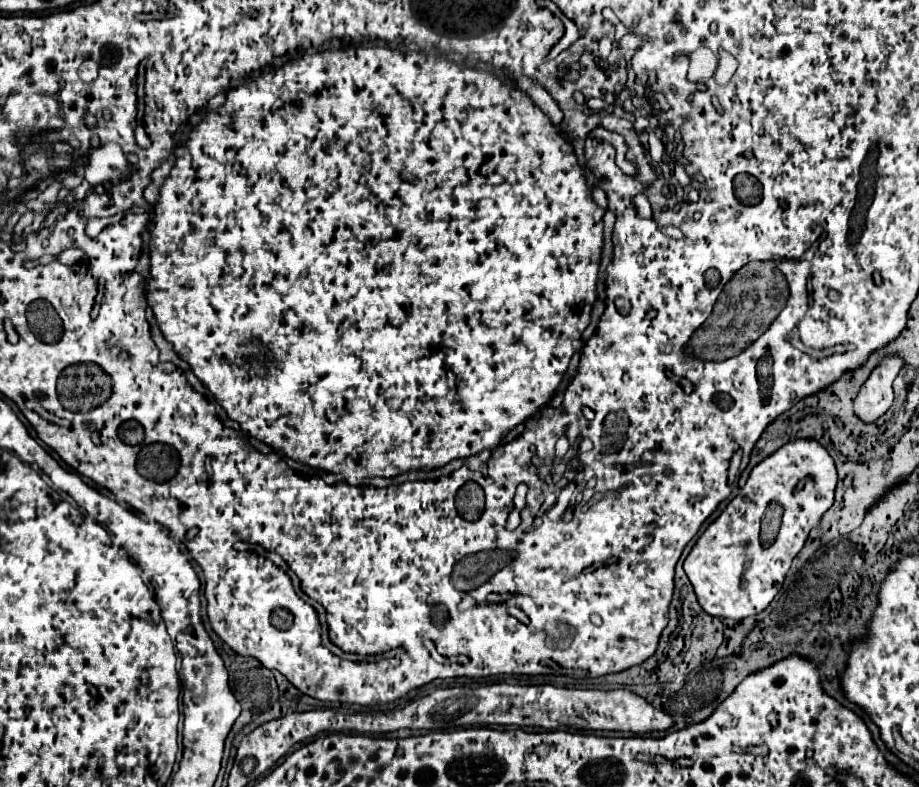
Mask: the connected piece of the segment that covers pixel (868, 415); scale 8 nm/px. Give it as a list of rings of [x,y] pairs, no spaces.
[[[890,357],[880,363],[862,385],[858,397],[854,399],[854,415],[864,423],[878,421],[894,403],[892,381],[902,367],[902,359]]]

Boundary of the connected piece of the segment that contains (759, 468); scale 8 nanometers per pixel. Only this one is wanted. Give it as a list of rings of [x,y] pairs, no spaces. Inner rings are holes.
[[[796,439],[792,443],[786,443],[774,455],[770,455],[760,465],[756,465],[742,493],[734,497],[728,503],[728,507],[722,511],[722,515],[708,525],[708,529],[698,537],[696,545],[692,547],[692,551],[688,553],[684,561],[684,571],[694,587],[700,607],[712,617],[736,619],[736,621],[764,611],[772,603],[776,593],[780,591],[784,577],[790,569],[790,563],[804,547],[808,533],[818,525],[822,515],[832,507],[836,479],[838,479],[836,467],[828,451],[822,449],[820,443],[808,441],[808,439]],[[770,503],[782,505],[784,515],[782,515],[782,527],[780,527],[776,541],[770,547],[764,547],[760,543],[760,519],[766,513]]]

